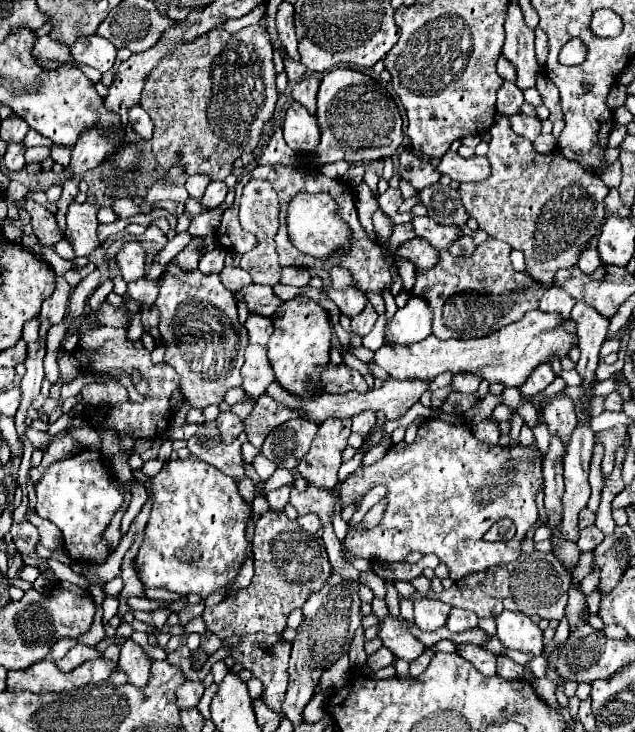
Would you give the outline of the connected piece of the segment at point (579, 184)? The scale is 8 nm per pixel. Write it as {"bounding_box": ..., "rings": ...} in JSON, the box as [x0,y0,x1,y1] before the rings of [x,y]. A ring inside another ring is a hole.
{"bounding_box":[458,114,608,288],"rings":[[[500,114],[500,118],[494,122],[494,126],[490,128],[490,136],[492,138],[490,138],[488,162],[492,166],[492,174],[482,182],[460,184],[458,192],[462,204],[484,232],[488,232],[498,240],[508,242],[514,250],[522,250],[526,256],[526,272],[550,288],[554,274],[560,268],[576,266],[586,242],[590,242],[590,238],[600,234],[600,226],[606,220],[604,198],[608,194],[608,188],[598,176],[584,170],[578,162],[558,158],[560,156],[558,152],[538,154],[532,142],[526,142],[526,138],[510,130],[510,120],[506,118],[506,114]]]}

